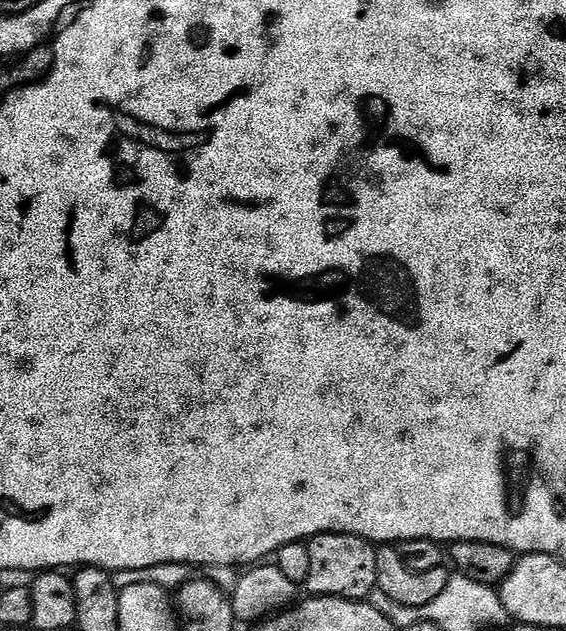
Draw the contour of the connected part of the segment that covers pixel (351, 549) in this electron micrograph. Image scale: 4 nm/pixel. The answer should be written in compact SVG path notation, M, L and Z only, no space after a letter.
M322 533L309 541L309 575L305 586L316 597L344 597L347 601L370 598L377 589L376 546L348 533Z

